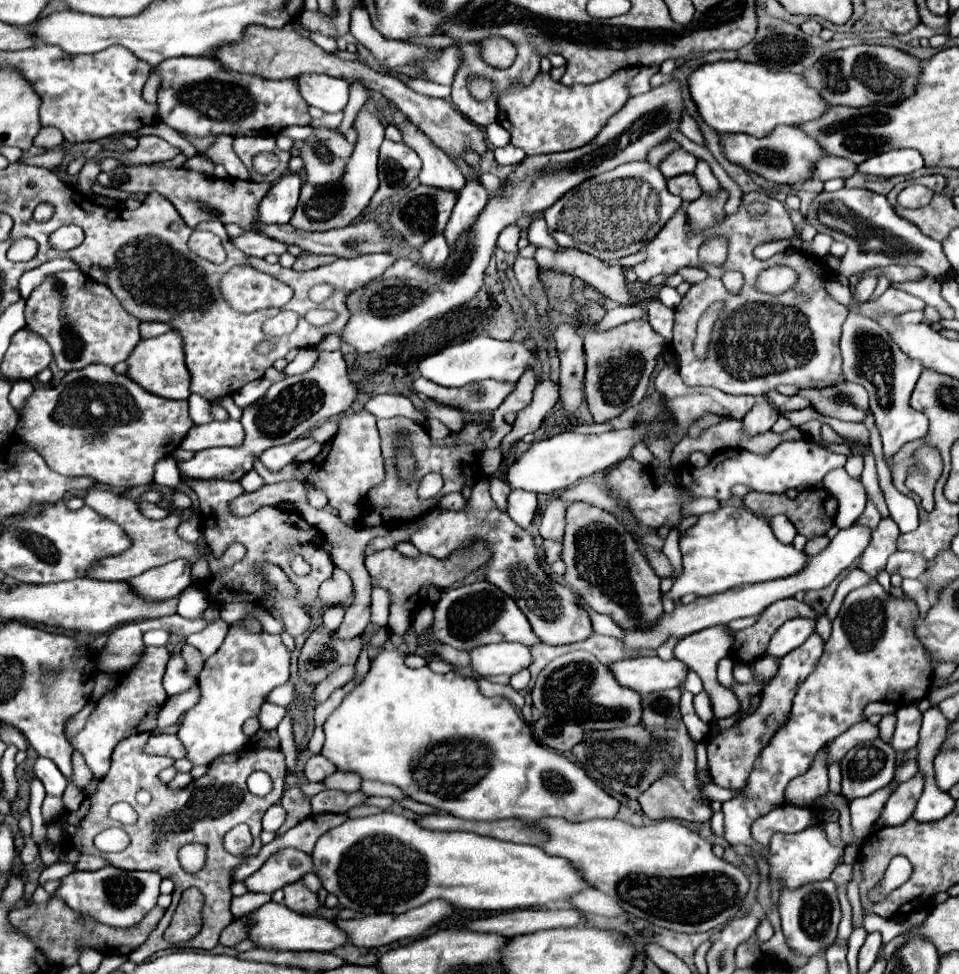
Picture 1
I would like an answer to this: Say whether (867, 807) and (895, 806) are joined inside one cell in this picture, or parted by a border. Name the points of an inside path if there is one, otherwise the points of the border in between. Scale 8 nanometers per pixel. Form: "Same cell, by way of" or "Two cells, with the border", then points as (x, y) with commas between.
Two cells, with the border (875, 828), (874, 823), (879, 819), (885, 802), (896, 790), (897, 784)

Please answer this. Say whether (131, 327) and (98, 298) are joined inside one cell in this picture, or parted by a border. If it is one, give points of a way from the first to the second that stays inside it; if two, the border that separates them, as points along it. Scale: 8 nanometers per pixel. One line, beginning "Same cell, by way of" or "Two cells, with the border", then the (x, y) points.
Same cell, by way of (113, 310)

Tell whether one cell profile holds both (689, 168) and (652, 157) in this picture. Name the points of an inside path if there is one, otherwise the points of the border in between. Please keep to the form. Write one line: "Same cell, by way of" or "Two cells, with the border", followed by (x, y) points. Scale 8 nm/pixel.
Two cells, with the border (659, 167), (660, 165), (662, 165), (663, 160), (667, 159), (667, 156), (674, 154), (676, 151), (679, 151), (680, 149)

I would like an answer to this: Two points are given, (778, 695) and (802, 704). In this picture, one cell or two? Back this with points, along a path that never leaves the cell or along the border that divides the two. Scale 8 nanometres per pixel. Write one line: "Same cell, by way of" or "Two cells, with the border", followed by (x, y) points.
Two cells, with the border (780, 725), (783, 725), (784, 721), (787, 720), (798, 687), (807, 677)

